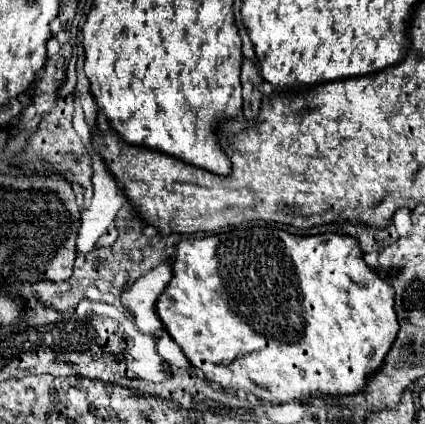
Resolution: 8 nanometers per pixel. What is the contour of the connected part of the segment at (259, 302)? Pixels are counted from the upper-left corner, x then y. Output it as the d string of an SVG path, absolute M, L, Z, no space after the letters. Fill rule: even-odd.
M250 226L250 228L238 228L230 232L220 232L214 236L204 238L184 238L178 244L174 262L172 262L172 282L166 286L166 290L158 296L156 312L160 320L164 322L166 332L174 338L174 342L182 348L186 358L194 368L198 368L212 384L224 388L224 390L244 390L246 394L254 394L256 398L272 404L284 404L284 402L308 402L314 396L346 396L346 394L358 394L358 390L364 390L368 384L368 378L376 374L376 370L382 368L386 354L392 348L392 342L396 340L396 334L400 330L398 318L394 312L394 290L388 282L378 278L378 274L364 262L360 248L356 246L356 238L348 238L342 234L326 232L316 236L296 236L280 228L268 228L268 226Z

